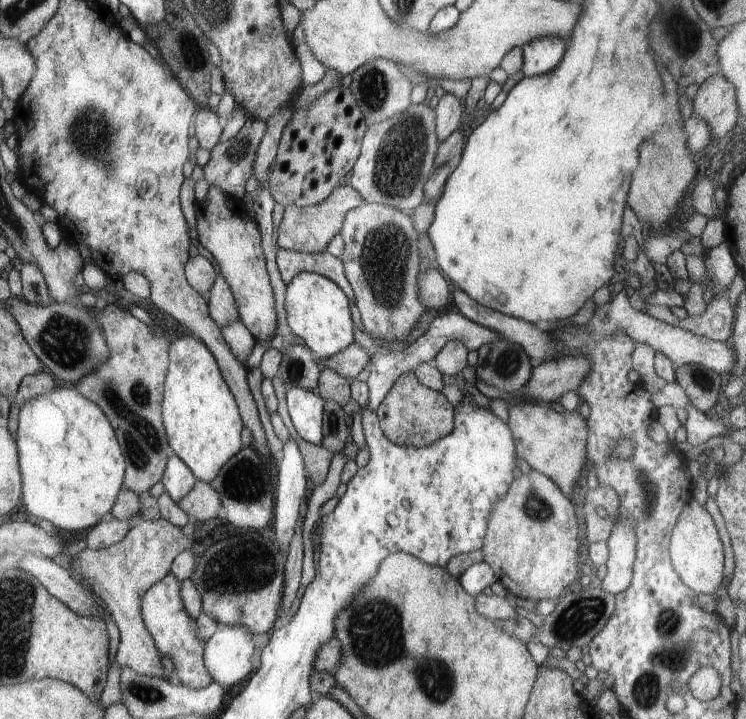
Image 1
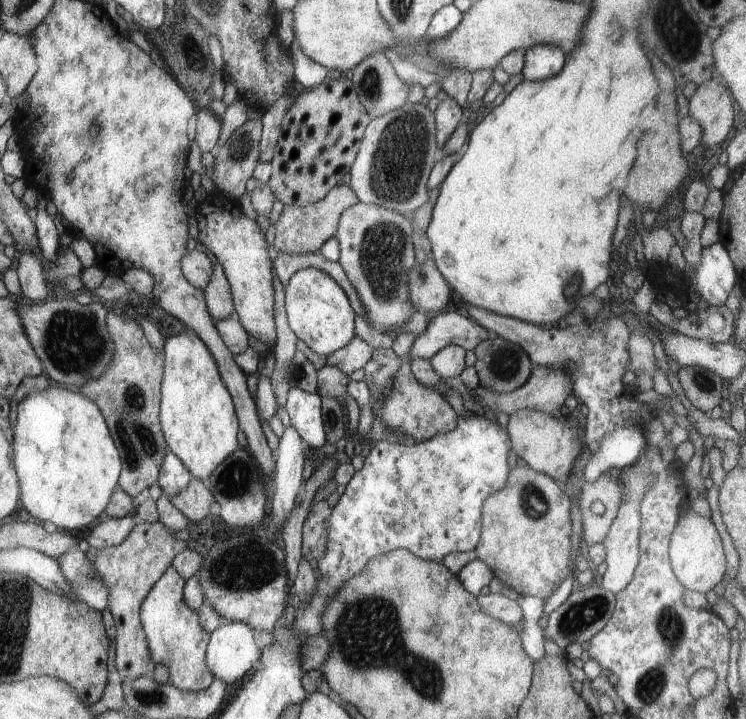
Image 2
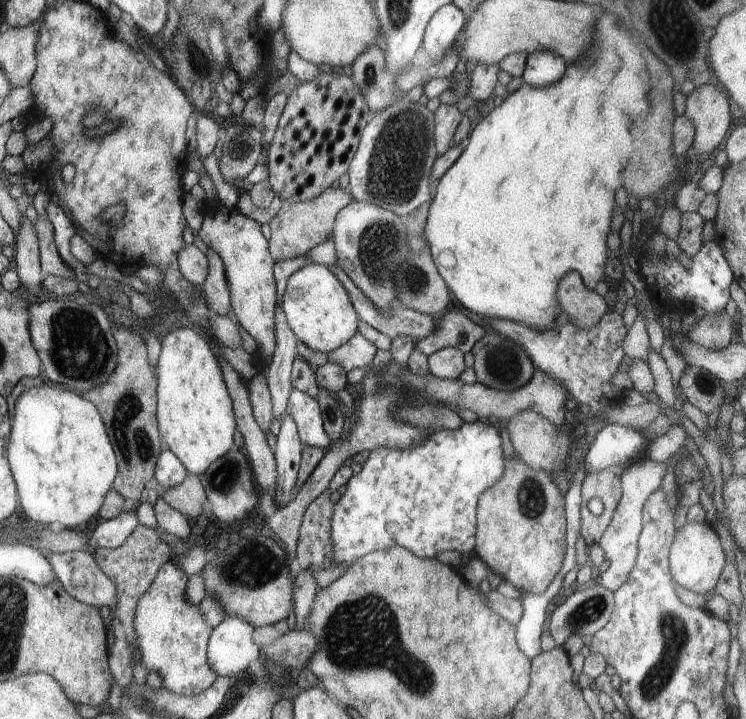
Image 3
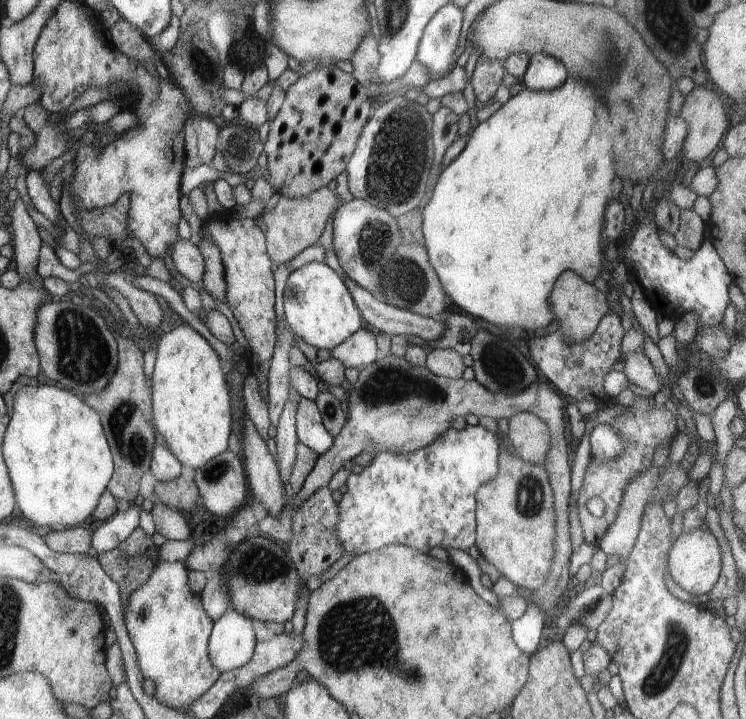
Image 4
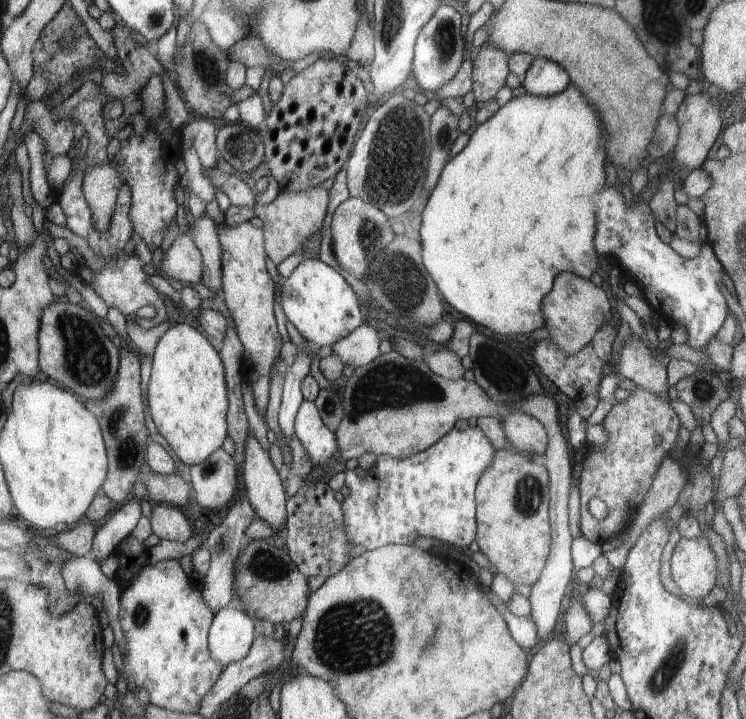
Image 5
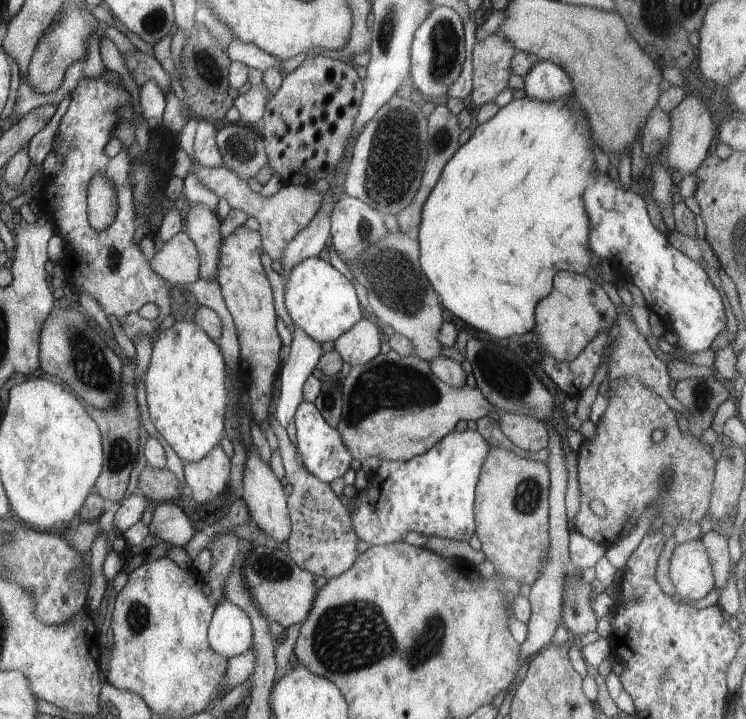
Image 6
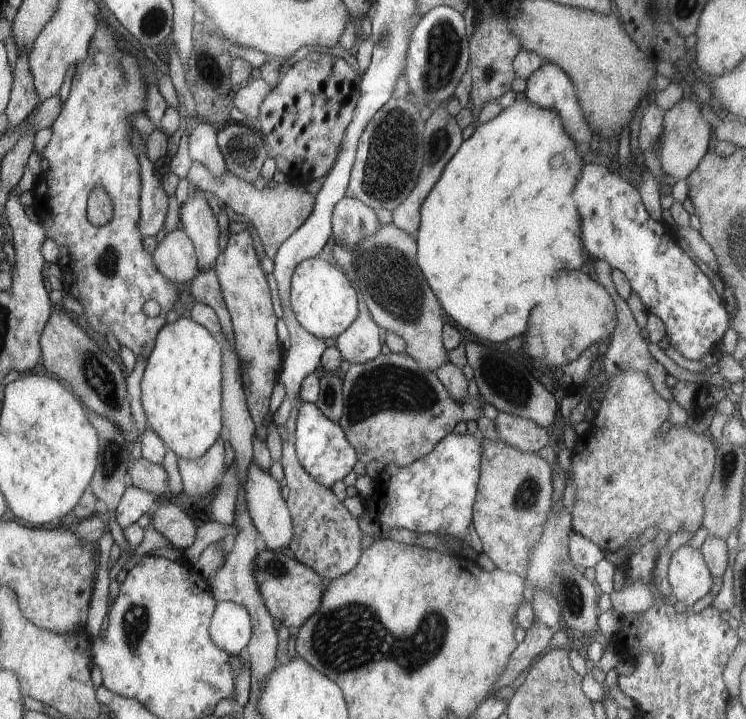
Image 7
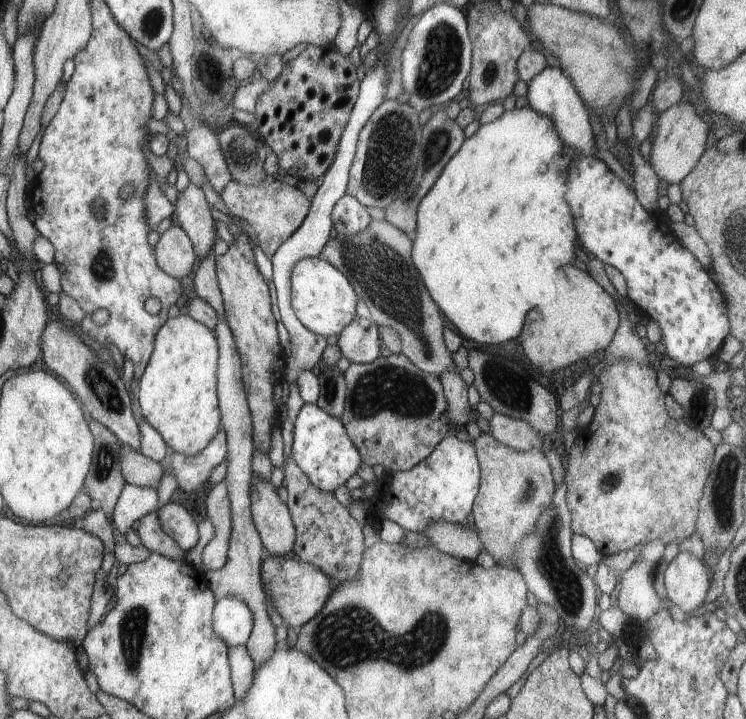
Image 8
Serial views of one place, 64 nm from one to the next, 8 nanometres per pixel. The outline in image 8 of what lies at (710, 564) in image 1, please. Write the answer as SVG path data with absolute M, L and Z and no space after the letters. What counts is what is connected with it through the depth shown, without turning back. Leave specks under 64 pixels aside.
M678 551L668 562L663 572L664 586L666 592L665 604L674 605L676 609L682 611L682 615L688 614L695 606L699 606L705 598L705 593L709 588L705 566L693 554L688 551Z

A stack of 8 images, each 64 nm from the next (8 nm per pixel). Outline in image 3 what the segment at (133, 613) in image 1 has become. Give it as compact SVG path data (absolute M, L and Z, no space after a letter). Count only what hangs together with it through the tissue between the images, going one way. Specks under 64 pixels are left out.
M138 524L132 534L120 546L113 549L88 549L95 563L116 587L117 603L115 609L111 609L111 630L115 636L115 642L107 651L107 663L112 680L120 688L129 686L132 678L130 648L136 648L134 631L132 630L132 617L137 598L153 581L158 567L169 560L170 546L160 540L161 533L157 528L151 529Z

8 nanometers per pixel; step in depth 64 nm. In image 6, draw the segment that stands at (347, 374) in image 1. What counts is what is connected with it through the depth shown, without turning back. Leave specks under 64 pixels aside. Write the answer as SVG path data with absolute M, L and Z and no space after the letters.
M365 315L334 340L334 349L342 362L351 366L362 365L379 354L384 338L380 328Z

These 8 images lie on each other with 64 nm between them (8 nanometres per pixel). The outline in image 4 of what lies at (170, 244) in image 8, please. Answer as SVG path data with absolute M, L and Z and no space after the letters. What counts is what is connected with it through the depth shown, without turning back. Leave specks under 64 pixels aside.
M177 239L171 245L171 264L175 272L191 283L198 283L204 274L204 263L199 250L190 240Z

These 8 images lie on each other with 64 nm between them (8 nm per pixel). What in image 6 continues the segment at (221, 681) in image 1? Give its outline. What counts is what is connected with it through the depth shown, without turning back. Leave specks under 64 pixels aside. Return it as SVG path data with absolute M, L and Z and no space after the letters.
M230 602L217 604L207 629L211 650L223 658L233 658L250 648L252 628L246 612Z

